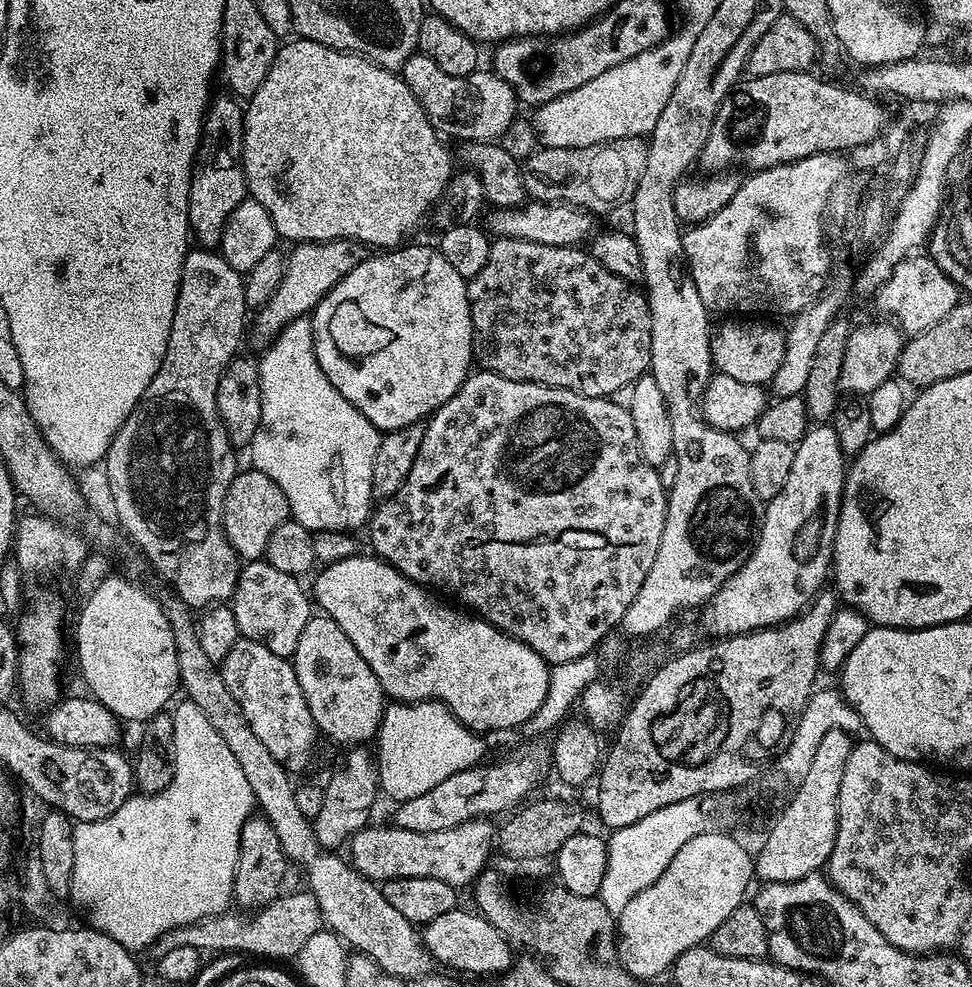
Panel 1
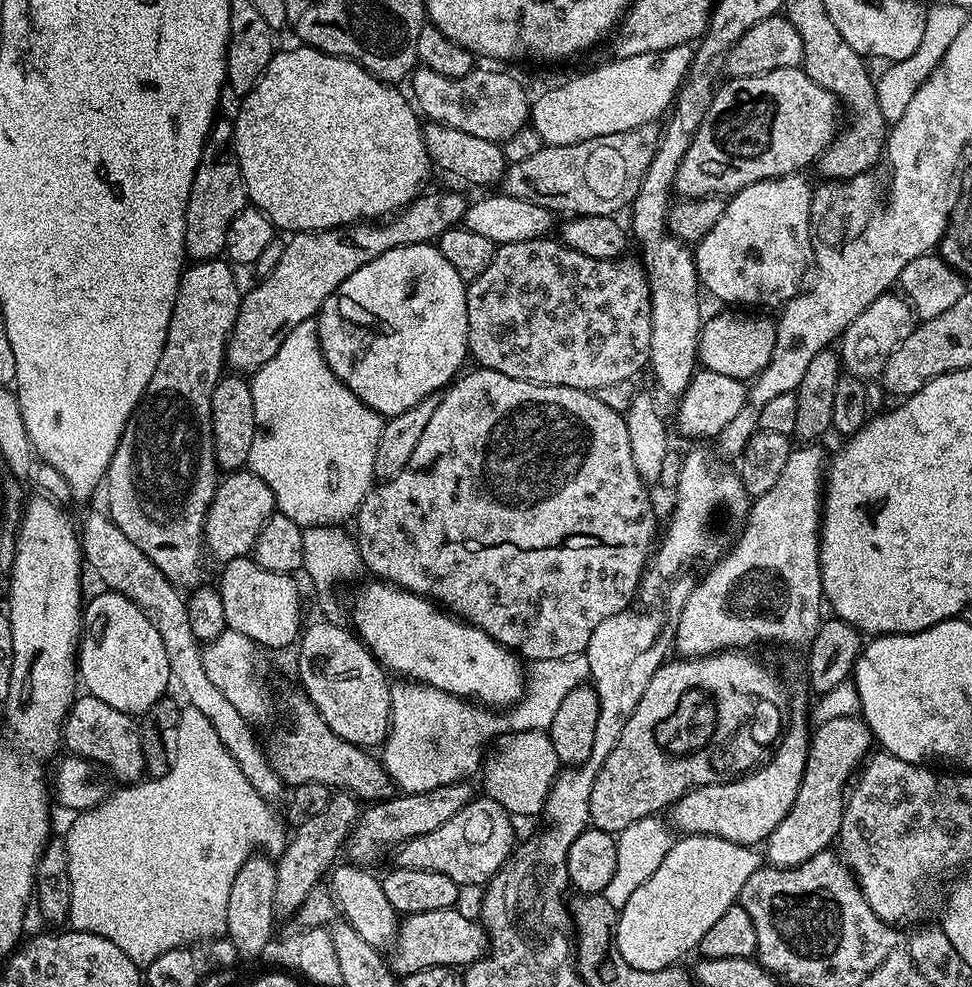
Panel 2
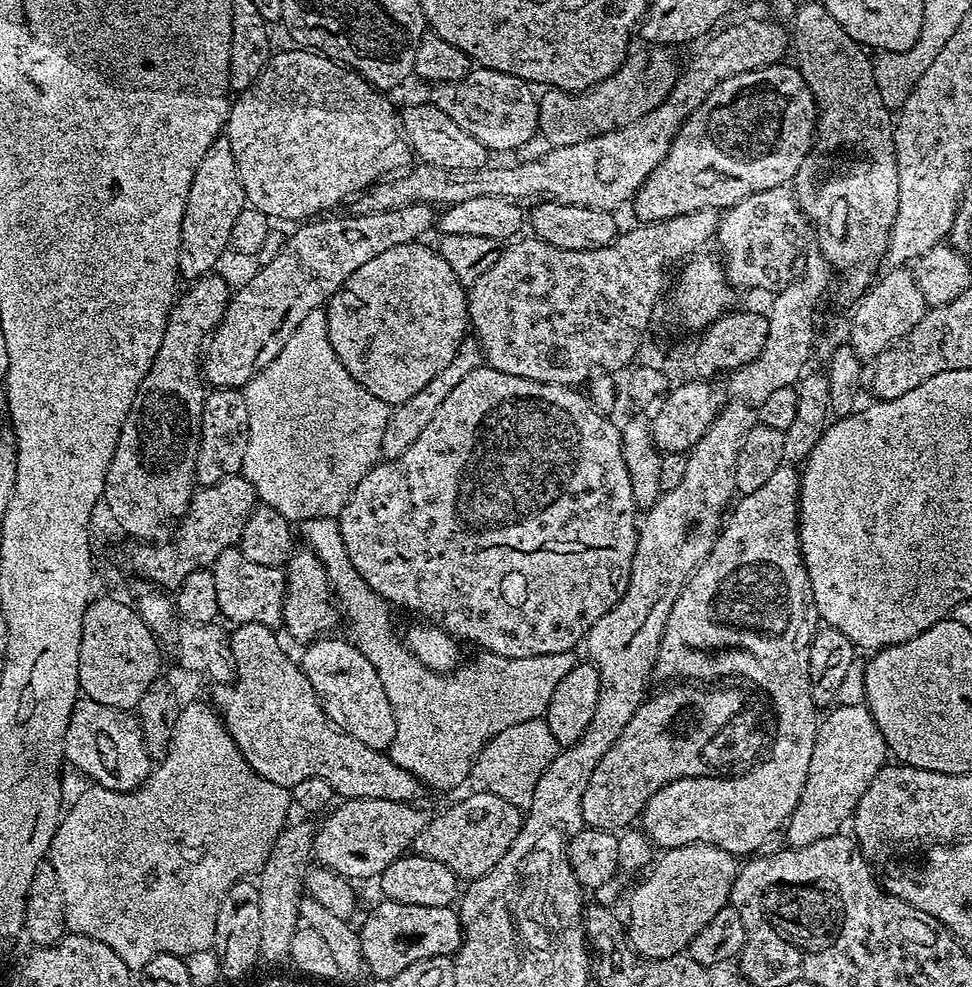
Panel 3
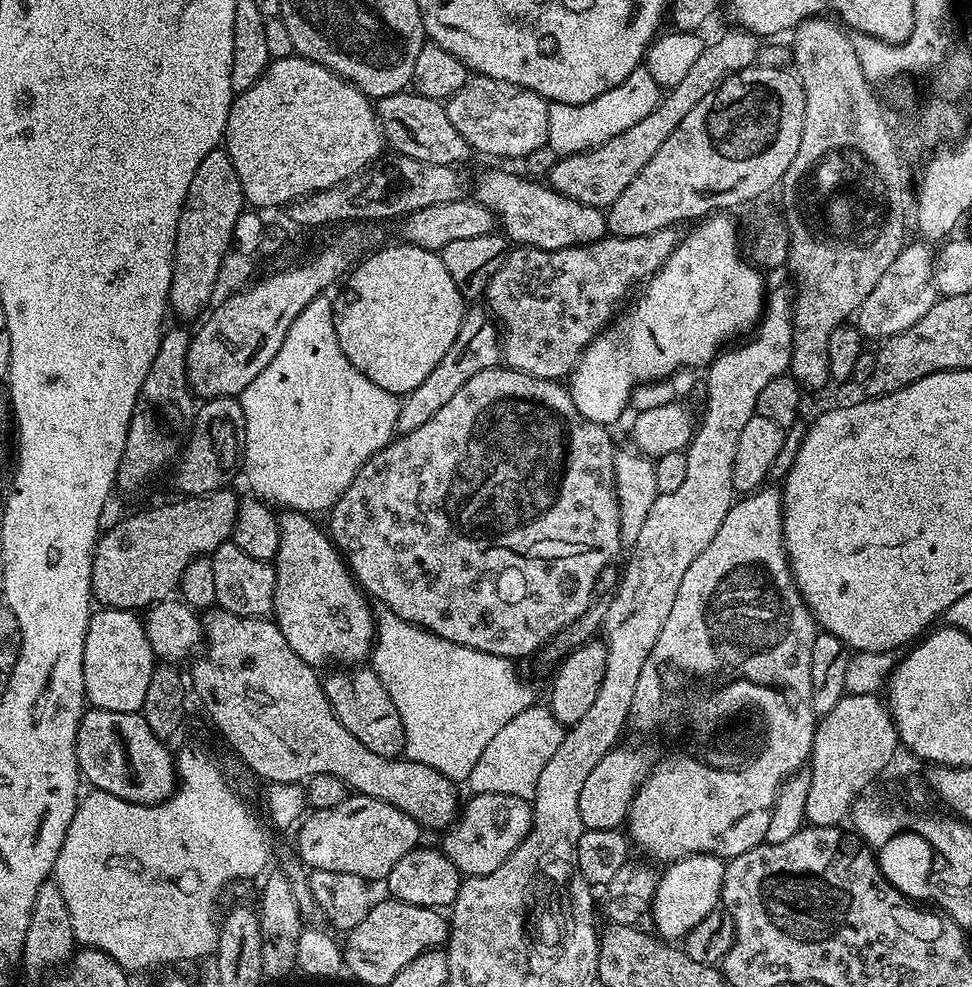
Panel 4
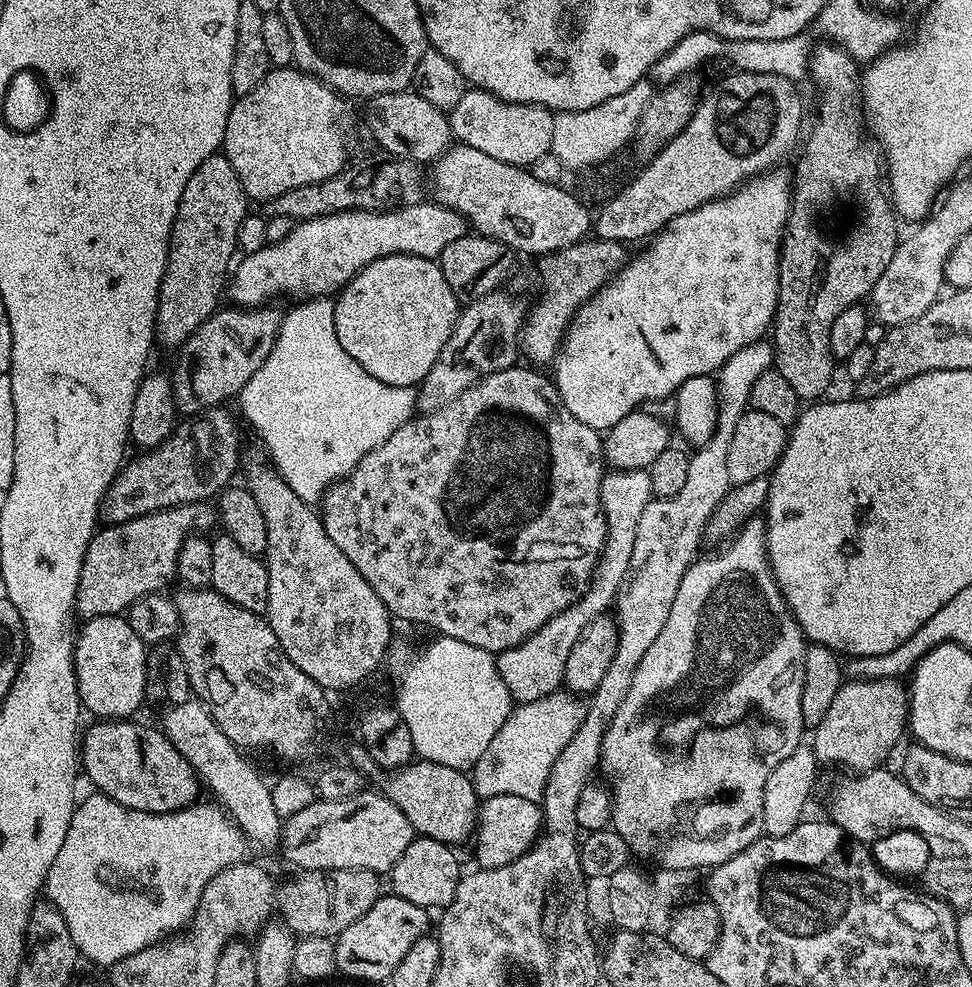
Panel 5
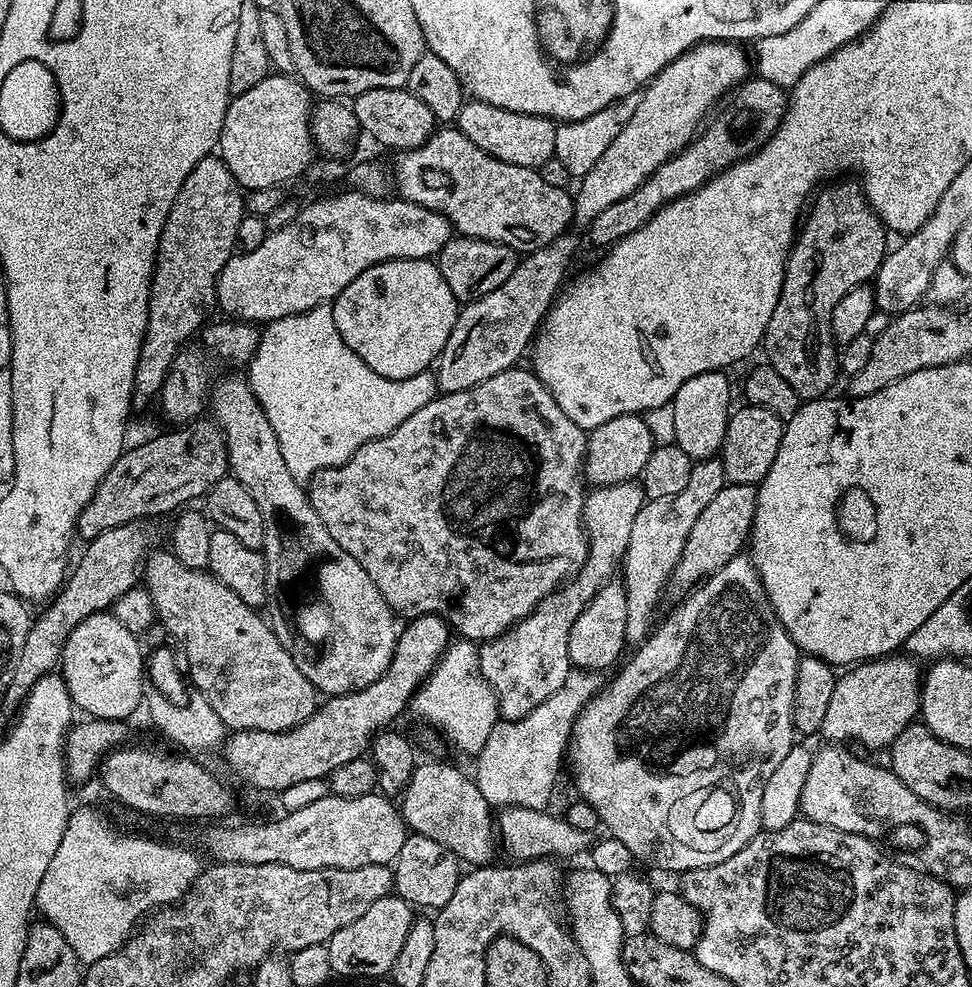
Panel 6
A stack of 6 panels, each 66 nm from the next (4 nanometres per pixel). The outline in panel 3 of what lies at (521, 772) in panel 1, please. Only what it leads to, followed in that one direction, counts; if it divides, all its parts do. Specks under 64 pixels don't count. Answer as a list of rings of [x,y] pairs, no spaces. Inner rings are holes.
[[[344,800],[337,803],[323,817],[324,825],[314,832],[314,856],[323,867],[330,872],[336,872],[353,882],[359,880],[375,881],[400,856],[405,855],[415,845],[416,840],[422,834],[422,830],[428,825],[429,813],[416,808],[415,803],[403,804],[402,802],[390,802],[389,800]]]

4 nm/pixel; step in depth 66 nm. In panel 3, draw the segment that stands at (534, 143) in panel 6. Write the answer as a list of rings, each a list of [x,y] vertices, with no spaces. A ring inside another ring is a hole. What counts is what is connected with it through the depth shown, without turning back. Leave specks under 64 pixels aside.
[[[473,67],[462,82],[437,84],[431,89],[431,103],[438,110],[450,114],[466,134],[478,138],[489,153],[515,153],[530,138],[538,135],[540,127],[540,101],[533,85],[528,81],[511,76],[508,72],[499,72],[493,68]]]

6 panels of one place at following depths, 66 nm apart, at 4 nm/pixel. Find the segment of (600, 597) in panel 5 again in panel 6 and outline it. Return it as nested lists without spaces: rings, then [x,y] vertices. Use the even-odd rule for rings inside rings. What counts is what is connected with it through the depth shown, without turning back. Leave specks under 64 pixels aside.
[[[636,480],[593,487],[584,498],[584,531],[588,534],[588,561],[584,563],[584,567],[544,599],[529,616],[519,620],[498,638],[479,645],[480,669],[496,694],[496,705],[500,707],[500,716],[503,719],[526,718],[536,706],[546,702],[546,698],[550,698],[550,694],[557,692],[566,682],[569,672],[573,671],[568,653],[570,626],[574,626],[578,614],[586,610],[597,590],[613,579],[612,571],[615,568],[617,571],[618,562],[623,561],[624,551],[630,542],[630,529],[634,526],[634,517],[637,516],[638,510],[642,510],[644,503],[646,503],[644,491]]]

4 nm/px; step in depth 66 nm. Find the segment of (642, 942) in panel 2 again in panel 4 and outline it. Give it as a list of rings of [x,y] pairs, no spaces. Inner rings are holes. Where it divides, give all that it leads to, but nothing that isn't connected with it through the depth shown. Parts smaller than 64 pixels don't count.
[[[704,853],[673,861],[665,867],[667,870],[664,874],[662,872],[658,879],[650,909],[650,919],[652,918],[657,928],[655,931],[663,939],[683,939],[690,929],[717,909],[721,884],[724,881],[724,865],[721,857]]]

